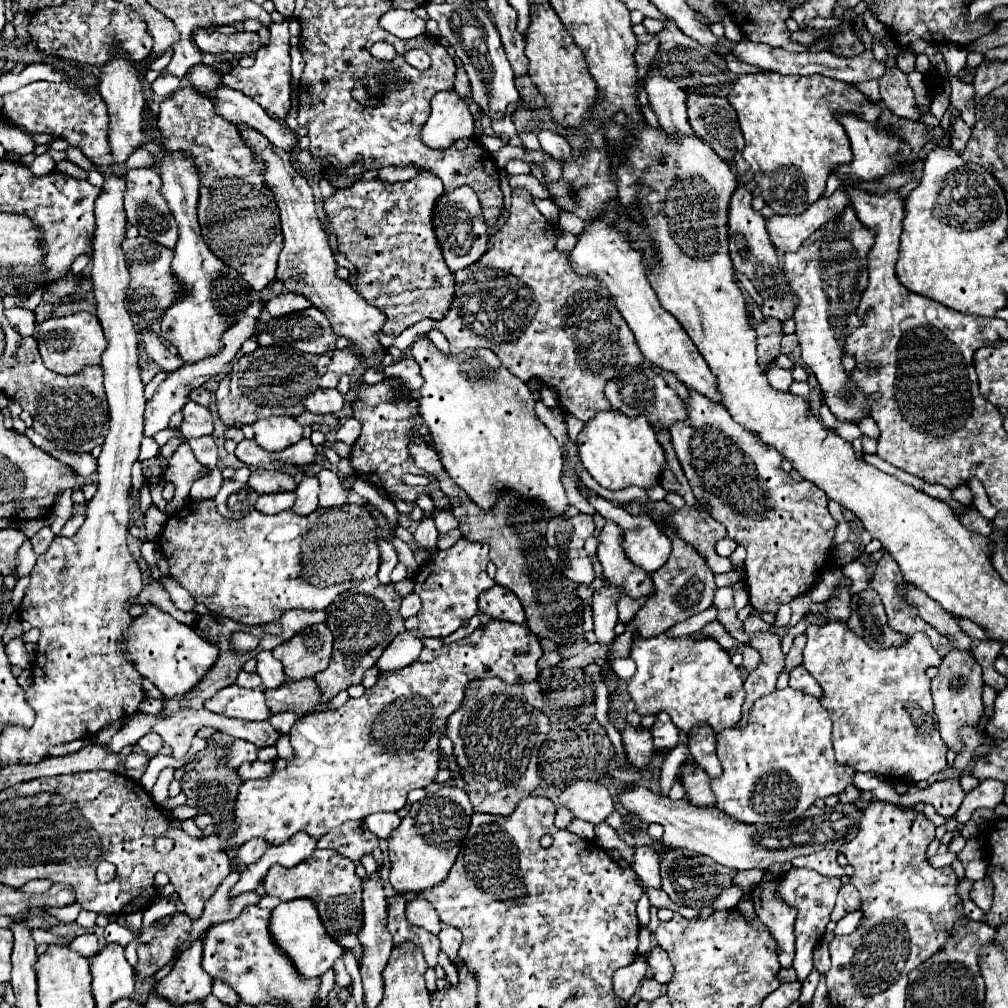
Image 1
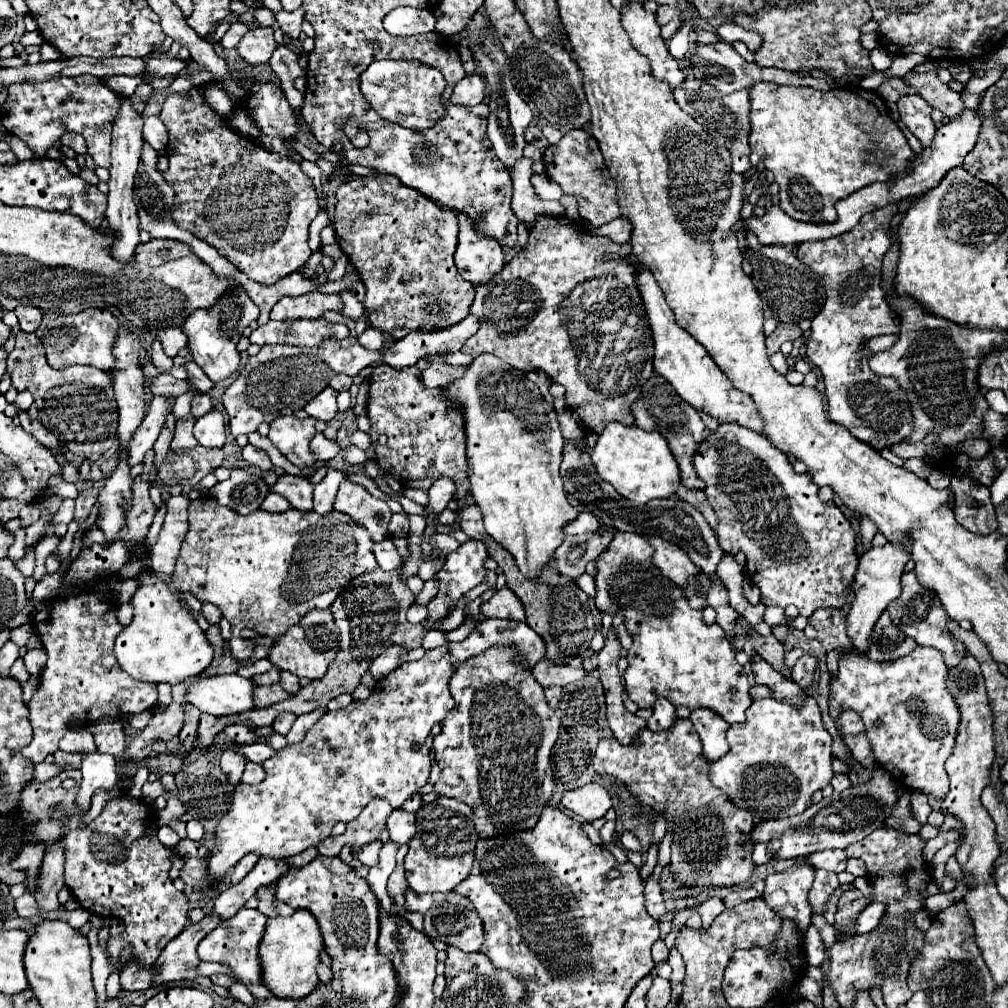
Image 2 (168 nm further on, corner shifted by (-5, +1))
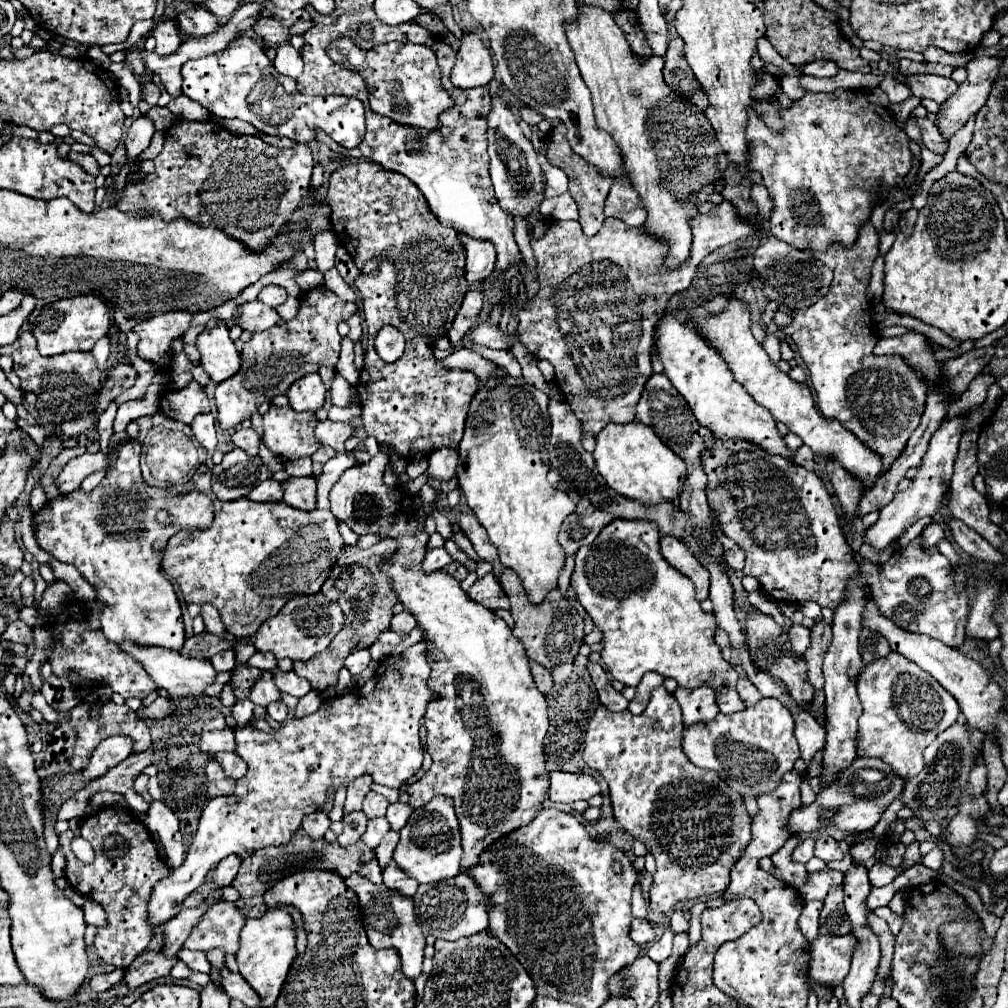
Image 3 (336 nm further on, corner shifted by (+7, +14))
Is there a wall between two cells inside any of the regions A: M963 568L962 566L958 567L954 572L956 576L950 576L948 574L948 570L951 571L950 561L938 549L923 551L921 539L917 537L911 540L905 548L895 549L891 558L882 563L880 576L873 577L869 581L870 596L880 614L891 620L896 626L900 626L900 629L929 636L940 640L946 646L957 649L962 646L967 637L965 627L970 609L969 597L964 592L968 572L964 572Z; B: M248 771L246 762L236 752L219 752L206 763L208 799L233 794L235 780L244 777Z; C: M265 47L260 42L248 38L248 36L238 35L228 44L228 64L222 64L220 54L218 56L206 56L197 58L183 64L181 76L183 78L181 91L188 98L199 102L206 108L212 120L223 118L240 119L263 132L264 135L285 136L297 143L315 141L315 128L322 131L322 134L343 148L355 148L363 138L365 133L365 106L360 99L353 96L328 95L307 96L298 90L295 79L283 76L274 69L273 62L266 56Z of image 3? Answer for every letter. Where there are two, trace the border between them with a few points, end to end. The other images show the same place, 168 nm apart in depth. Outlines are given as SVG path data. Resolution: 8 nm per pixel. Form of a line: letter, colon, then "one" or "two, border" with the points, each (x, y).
A: one
B: two, border (212, 757), (223, 769), (234, 781)
C: one

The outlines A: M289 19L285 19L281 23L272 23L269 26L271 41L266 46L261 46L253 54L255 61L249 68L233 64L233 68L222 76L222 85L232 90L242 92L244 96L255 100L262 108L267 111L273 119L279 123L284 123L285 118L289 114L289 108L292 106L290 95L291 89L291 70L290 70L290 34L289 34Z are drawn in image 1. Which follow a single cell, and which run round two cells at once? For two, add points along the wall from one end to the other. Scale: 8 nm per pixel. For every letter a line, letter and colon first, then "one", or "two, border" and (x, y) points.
A: one

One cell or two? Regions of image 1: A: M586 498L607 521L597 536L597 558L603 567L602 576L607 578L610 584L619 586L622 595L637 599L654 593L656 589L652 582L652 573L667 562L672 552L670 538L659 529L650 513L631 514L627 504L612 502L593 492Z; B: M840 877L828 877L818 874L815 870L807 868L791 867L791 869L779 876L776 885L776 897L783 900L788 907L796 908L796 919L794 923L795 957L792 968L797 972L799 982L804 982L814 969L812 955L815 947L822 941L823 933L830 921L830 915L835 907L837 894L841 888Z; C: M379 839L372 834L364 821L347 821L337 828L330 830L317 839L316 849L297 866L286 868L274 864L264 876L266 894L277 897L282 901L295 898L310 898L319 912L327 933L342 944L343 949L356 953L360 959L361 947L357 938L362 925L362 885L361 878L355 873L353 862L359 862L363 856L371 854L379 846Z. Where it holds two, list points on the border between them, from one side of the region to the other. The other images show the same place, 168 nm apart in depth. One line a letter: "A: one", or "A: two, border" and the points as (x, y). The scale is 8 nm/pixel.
A: two, border (606, 520), (610, 519), (622, 532), (621, 545), (625, 555), (651, 575)
B: one
C: two, border (316, 848), (336, 850), (353, 861)

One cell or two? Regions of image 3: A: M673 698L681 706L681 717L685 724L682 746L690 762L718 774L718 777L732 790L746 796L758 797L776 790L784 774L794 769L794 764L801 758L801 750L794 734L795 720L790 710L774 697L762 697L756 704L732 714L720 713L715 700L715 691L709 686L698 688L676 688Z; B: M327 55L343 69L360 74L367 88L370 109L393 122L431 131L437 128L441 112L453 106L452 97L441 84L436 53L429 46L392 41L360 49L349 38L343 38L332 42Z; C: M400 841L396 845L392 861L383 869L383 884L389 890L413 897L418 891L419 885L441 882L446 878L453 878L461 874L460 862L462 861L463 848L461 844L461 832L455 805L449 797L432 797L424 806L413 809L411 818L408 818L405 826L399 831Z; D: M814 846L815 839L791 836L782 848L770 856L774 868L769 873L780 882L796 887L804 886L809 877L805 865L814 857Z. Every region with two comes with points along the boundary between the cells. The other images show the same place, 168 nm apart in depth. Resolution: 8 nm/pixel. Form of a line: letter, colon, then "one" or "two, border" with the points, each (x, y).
A: two, border (720, 713), (707, 723), (685, 727)
B: one
C: two, border (393, 859), (407, 875), (415, 879), (419, 884)
D: two, border (802, 838), (791, 851), (790, 858), (804, 865)

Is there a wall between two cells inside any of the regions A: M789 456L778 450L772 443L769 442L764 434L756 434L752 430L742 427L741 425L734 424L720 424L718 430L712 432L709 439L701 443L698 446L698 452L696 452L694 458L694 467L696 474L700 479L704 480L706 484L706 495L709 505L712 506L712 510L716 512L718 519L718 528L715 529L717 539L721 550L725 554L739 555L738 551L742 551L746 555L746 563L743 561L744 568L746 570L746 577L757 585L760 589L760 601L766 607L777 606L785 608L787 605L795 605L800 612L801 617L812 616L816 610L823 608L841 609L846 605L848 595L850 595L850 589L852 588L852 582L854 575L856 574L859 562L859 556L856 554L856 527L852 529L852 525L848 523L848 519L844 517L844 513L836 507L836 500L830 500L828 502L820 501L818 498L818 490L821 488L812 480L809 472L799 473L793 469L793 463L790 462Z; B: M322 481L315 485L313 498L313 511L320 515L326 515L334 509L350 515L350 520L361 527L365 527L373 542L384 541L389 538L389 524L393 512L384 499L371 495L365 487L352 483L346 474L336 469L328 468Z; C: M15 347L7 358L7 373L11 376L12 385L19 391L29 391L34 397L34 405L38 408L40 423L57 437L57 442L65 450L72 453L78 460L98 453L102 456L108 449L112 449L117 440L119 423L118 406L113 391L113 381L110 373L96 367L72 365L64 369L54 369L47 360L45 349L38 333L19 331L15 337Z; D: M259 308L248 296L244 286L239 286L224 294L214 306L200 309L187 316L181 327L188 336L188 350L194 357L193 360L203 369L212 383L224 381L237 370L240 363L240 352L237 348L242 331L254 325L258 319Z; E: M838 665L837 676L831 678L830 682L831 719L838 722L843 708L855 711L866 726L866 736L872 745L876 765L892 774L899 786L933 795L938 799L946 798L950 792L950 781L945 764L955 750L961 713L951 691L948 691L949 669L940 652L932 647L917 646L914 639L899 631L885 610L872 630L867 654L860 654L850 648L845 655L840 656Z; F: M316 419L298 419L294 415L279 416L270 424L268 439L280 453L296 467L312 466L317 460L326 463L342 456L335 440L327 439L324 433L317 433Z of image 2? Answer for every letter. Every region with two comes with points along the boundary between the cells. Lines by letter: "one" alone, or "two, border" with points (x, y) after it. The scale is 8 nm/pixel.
A: one
B: two, border (346, 478), (339, 484), (333, 502), (334, 508)
C: one
D: one
E: two, border (916, 645), (903, 656), (889, 661), (880, 662), (873, 660), (867, 653)
F: two, border (317, 433), (309, 444), (310, 450), (317, 459)

